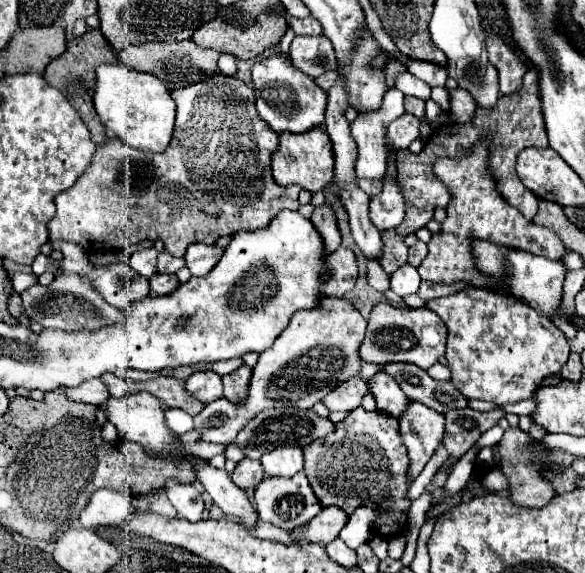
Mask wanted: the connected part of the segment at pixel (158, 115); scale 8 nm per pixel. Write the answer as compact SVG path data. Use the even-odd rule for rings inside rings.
M100 64L96 68L98 82L94 90L94 108L112 136L122 138L132 148L148 152L164 152L172 140L176 104L168 88L152 74L140 74L120 64Z

